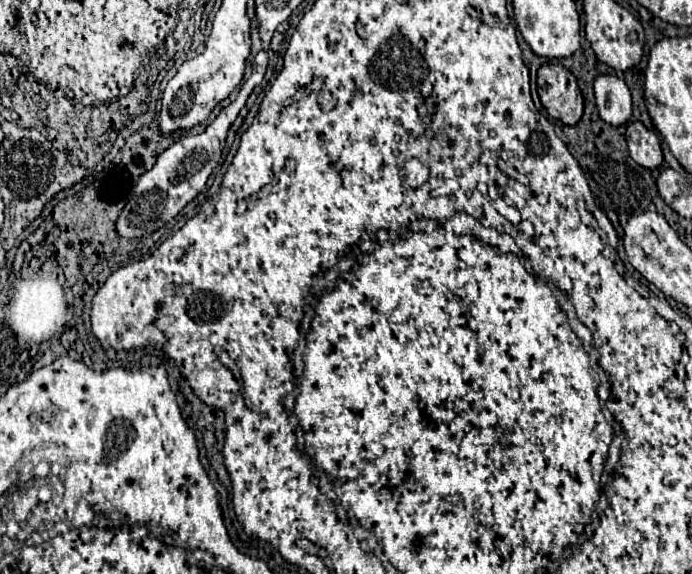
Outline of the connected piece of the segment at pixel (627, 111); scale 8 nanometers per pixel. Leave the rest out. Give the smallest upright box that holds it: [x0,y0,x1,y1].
[593,74,631,126]

